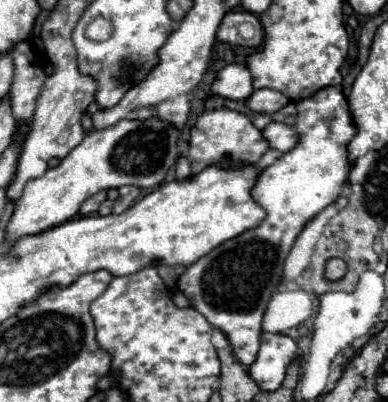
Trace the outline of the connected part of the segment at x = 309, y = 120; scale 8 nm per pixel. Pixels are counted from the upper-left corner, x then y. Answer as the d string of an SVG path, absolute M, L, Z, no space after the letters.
M323 88L317 94L295 102L297 106L297 134L299 134L299 142L293 150L285 152L281 158L277 158L271 166L263 168L263 172L257 176L253 188L251 188L251 196L257 204L261 204L261 208L265 208L267 216L265 220L257 226L251 228L249 232L243 232L241 236L235 236L233 240L227 240L225 244L217 246L213 252L209 252L207 256L199 258L195 264L191 264L189 268L185 268L185 272L179 276L179 290L187 296L189 304L201 312L205 316L205 320L221 330L231 348L233 354L239 358L239 362L247 368L259 350L259 336L261 336L261 320L267 308L267 302L271 300L271 294L277 290L277 284L281 282L281 266L293 246L293 242L297 240L297 236L301 234L301 230L305 228L305 224L315 218L321 210L325 210L329 204L333 204L339 194L343 192L345 180L349 176L349 162L347 162L347 142L355 136L355 126L351 120L351 112L347 108L347 100L343 96L343 92L339 88Z

